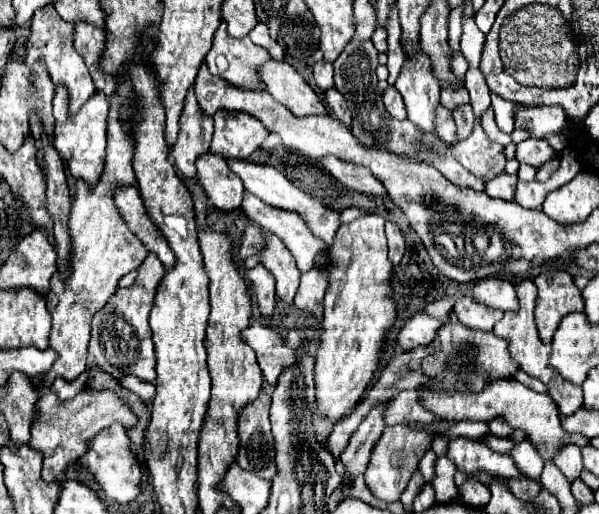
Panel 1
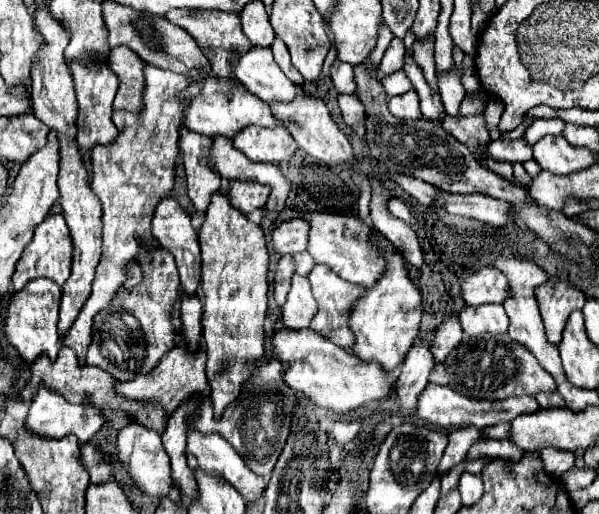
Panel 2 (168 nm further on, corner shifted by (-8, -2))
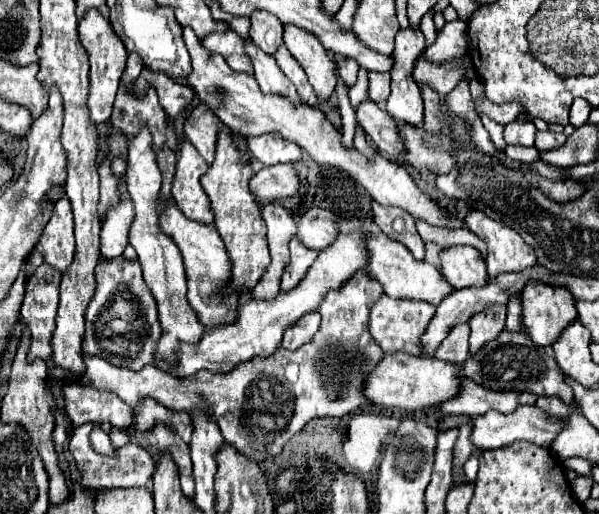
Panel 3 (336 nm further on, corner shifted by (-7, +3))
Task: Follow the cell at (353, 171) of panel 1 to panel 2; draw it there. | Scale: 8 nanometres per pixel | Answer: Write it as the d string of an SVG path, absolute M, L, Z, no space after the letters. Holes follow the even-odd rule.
M297 95L297 99L293 99L293 103L269 103L269 105L273 107L273 115L277 115L277 119L287 121L287 131L291 133L291 137L297 141L297 145L303 151L307 151L309 155L317 157L319 161L323 161L327 165L353 161L351 143L341 133L337 123L331 119L329 111L321 99L311 97L311 95Z

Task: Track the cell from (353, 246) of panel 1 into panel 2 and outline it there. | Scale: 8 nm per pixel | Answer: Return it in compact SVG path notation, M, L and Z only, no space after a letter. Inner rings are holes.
M383 241L379 243L379 247L383 249L389 267L385 275L373 287L367 289L365 297L361 297L351 311L349 325L355 335L355 345L351 347L351 353L363 361L377 361L387 373L393 373L405 361L407 351L411 349L415 337L419 335L423 299L421 299L421 291L413 287L405 263L401 255L393 251L391 243Z

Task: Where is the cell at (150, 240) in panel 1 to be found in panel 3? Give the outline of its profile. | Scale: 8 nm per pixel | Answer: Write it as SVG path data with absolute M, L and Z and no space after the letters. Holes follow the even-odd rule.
M176 204L168 206L160 214L160 228L168 234L182 252L186 278L188 278L188 302L198 314L200 322L206 326L214 326L216 322L232 322L232 314L236 314L238 298L224 298L224 302L216 302L216 286L224 286L224 278L228 278L228 254L222 244L222 238L216 234L214 224L204 224L188 218Z

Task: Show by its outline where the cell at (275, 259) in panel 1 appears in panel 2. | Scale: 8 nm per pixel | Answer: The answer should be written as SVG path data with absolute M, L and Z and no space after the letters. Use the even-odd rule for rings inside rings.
M295 275L287 303L283 307L283 317L281 317L283 327L285 329L309 327L315 313L317 313L317 301L313 299L309 279Z

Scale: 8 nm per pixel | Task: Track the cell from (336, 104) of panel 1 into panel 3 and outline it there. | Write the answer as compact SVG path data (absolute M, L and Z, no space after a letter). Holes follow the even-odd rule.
M364 100L356 108L356 120L364 128L364 134L376 144L380 152L384 152L390 158L398 158L404 152L402 138L398 134L396 120L382 110L376 102Z

